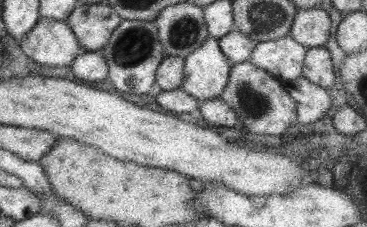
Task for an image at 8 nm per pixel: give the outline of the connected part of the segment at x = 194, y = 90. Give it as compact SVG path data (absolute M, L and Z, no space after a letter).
M208 36L201 47L194 49L193 53L184 58L183 79L179 88L197 101L217 98L227 85L230 67L231 64L221 53L218 38Z

